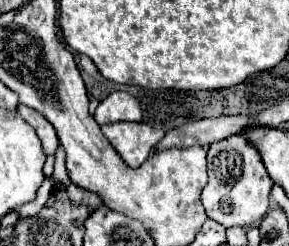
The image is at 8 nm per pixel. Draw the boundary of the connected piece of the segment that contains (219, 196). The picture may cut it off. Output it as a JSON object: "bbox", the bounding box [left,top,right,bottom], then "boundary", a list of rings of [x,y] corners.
{"bbox":[201,134,273,228],"boundary":[[[239,134],[211,144],[207,152],[207,172],[209,172],[209,182],[203,188],[201,200],[211,220],[219,222],[225,228],[229,226],[247,228],[257,224],[269,212],[269,194],[273,182],[255,146],[251,146],[245,140],[245,136]]]}

